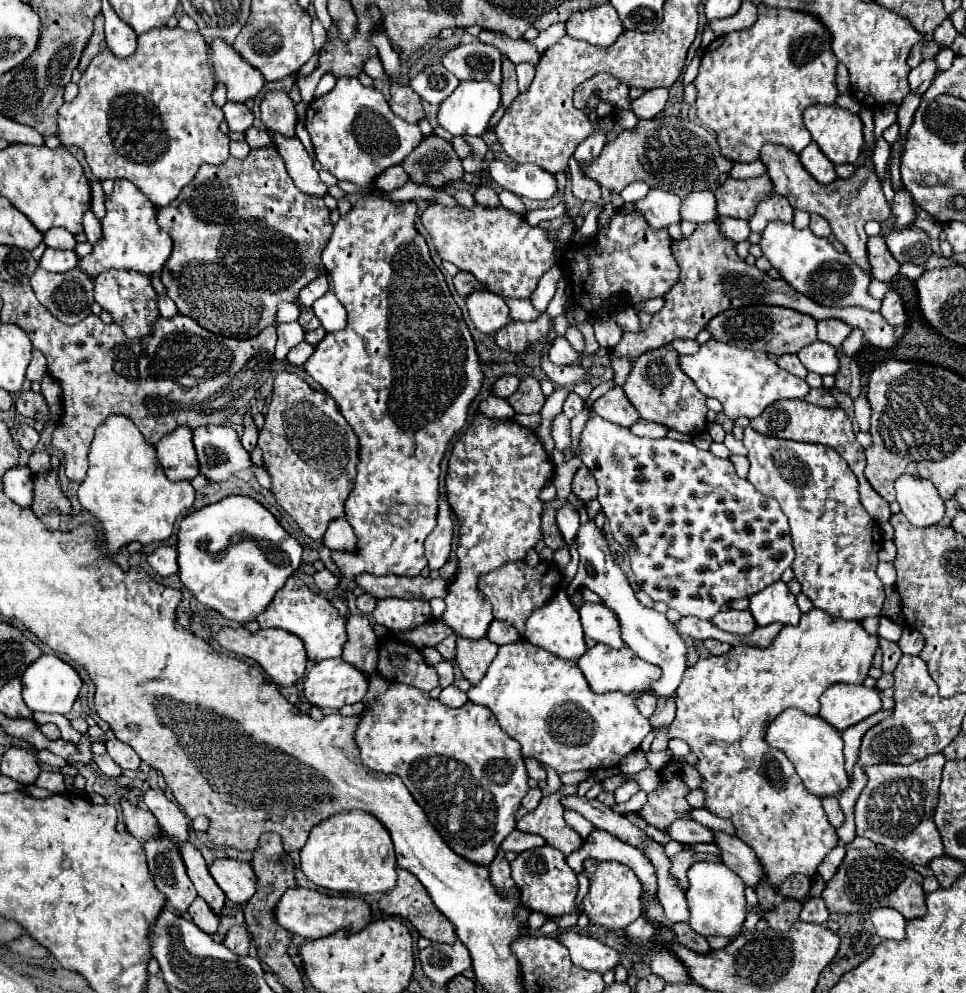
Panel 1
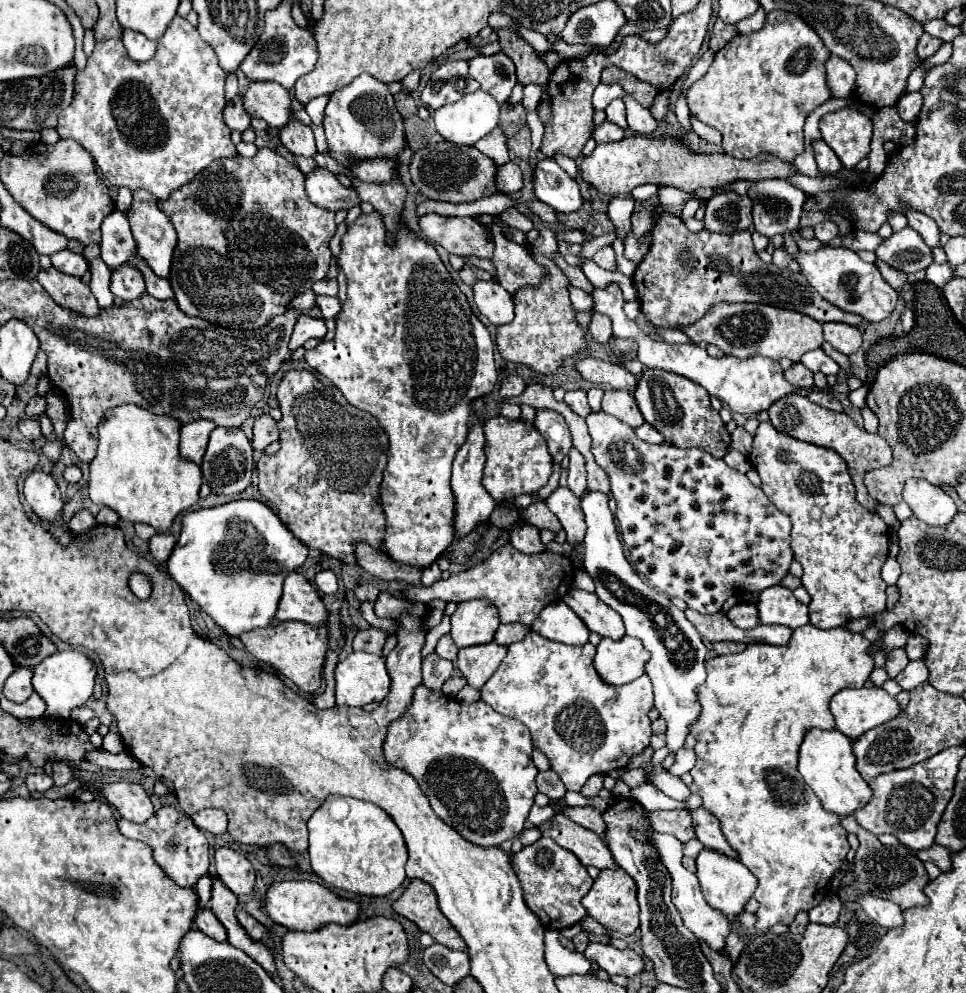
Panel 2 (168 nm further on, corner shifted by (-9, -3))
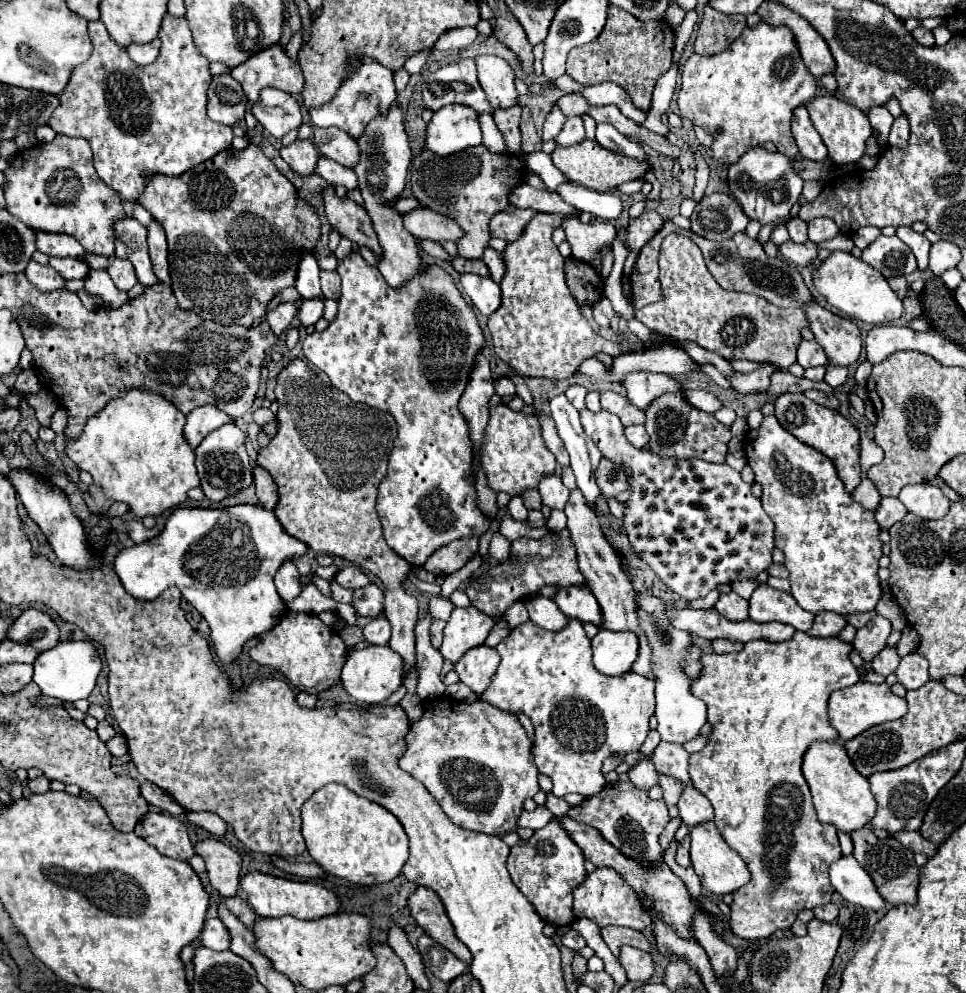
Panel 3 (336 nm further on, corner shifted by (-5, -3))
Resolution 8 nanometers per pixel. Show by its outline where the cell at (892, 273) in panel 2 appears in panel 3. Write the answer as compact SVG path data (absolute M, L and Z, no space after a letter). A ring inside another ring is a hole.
M902 276L900 278L888 278L888 284L898 294L900 300L904 300L908 296L908 282L906 282L906 278L902 278Z

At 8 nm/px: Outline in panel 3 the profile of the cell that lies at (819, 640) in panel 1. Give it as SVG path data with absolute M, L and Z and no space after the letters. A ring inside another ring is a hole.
M796 632L788 642L752 640L736 654L704 654L704 672L692 684L692 694L708 706L712 734L704 750L690 754L690 776L694 786L710 800L722 838L742 856L750 870L750 882L732 892L734 902L730 904L728 924L740 938L762 940L776 930L788 930L800 910L828 904L834 894L828 868L842 852L836 828L816 820L802 774L802 756L818 740L838 740L826 708L832 690L860 680L858 668L848 658L850 650L852 646L840 638L812 638L804 632Z

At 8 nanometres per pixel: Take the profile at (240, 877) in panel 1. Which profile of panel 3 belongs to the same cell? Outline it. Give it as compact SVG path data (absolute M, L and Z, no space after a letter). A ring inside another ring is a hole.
M206 838L194 844L196 854L206 862L206 874L210 886L224 898L236 896L240 886L240 856L216 838Z

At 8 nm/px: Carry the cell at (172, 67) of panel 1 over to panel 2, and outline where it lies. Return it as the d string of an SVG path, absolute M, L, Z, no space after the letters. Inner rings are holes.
M176 16L176 18L170 22L170 26L166 28L166 32L158 38L158 50L156 50L154 58L150 58L148 62L142 62L142 64L140 64L140 62L130 60L128 54L124 52L124 46L122 46L120 40L104 40L104 42L96 44L92 56L88 58L86 68L76 74L76 96L74 96L72 104L60 112L56 132L60 134L60 138L64 138L64 140L66 140L66 138L72 138L72 140L76 140L84 150L88 150L88 152L94 156L94 160L96 160L102 176L104 176L112 186L116 186L116 188L118 188L118 186L126 186L126 188L130 188L130 190L144 188L144 190L152 192L154 196L158 196L160 200L168 200L170 194L172 194L176 188L182 188L184 184L192 182L192 180L196 178L196 174L200 174L210 162L214 162L214 160L218 160L218 158L234 158L234 156L236 156L236 148L234 148L234 144L232 144L232 140L230 140L230 128L228 128L226 122L224 122L224 106L226 106L226 100L224 100L224 84L226 84L226 76L228 76L228 74L220 68L220 64L218 64L218 60L216 60L214 48L200 38L200 34L198 34L196 28L192 28L184 18Z

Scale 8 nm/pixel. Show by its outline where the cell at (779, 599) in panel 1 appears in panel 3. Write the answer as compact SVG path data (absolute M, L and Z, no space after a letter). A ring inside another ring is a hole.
M760 584L750 596L750 620L754 622L776 620L806 632L814 622L814 614L800 608L798 602L788 592L770 588L768 584Z

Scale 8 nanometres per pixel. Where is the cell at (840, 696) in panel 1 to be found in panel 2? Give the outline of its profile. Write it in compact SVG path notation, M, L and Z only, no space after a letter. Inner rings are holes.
M882 688L842 690L832 696L830 710L840 730L850 740L860 738L874 726L880 726L900 714L898 702Z

